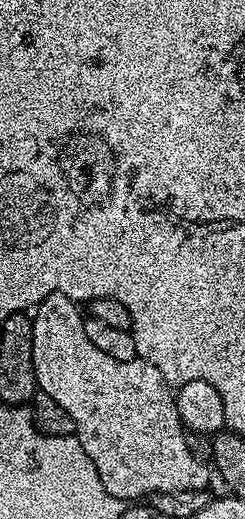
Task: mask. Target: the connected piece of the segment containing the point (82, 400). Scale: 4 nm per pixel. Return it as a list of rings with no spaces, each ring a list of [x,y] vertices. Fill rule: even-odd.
[[[64,292],[51,294],[40,301],[39,306],[35,307],[34,313],[31,315],[32,339],[34,340],[32,359],[34,360],[34,372],[36,373],[38,389],[46,392],[46,396],[50,396],[53,400],[58,400],[58,404],[62,404],[62,408],[66,408],[70,420],[74,420],[74,428],[76,429],[74,436],[82,444],[86,456],[90,456],[90,460],[94,460],[94,468],[98,468],[98,476],[102,476],[102,485],[106,487],[106,492],[110,492],[110,496],[121,500],[144,500],[147,499],[144,498],[147,494],[184,494],[187,490],[202,489],[208,482],[208,474],[204,471],[205,463],[201,459],[196,458],[194,452],[190,452],[190,447],[186,445],[188,434],[185,431],[182,420],[178,416],[176,395],[173,387],[162,376],[162,372],[158,372],[158,368],[154,368],[154,364],[143,362],[138,357],[134,360],[119,362],[110,356],[106,356],[106,352],[100,351],[99,348],[94,348],[94,344],[90,344],[89,338],[86,337],[86,328],[84,327],[85,315],[82,313],[82,310],[80,314],[80,310],[81,307],[73,302],[67,293]]]

